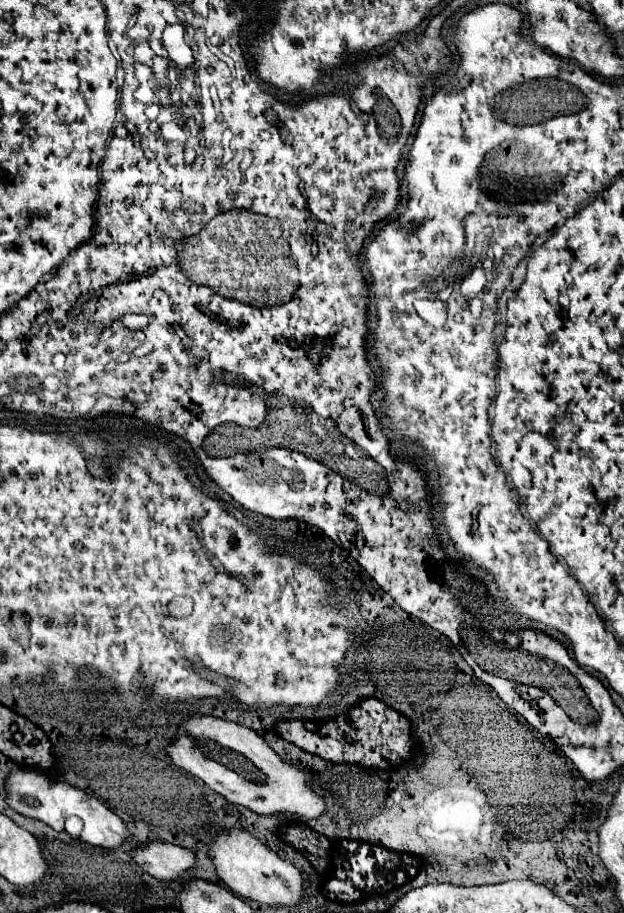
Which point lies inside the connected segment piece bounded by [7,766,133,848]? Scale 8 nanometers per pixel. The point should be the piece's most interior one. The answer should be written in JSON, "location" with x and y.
{"location":[55,800]}

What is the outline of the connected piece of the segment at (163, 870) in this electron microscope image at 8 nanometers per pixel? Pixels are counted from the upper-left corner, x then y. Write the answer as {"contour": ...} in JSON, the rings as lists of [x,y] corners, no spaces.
{"contour":[[[153,842],[149,846],[135,848],[133,858],[147,874],[167,882],[181,878],[181,874],[197,866],[197,858],[191,850],[165,842]]]}

